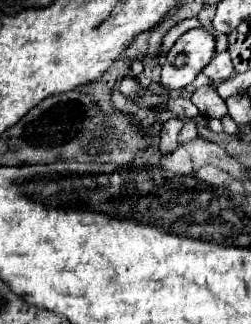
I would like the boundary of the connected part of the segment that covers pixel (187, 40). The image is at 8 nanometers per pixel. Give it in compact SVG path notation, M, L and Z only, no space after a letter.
M203 27L189 29L161 61L161 83L169 89L183 89L209 65L215 55L215 35Z

